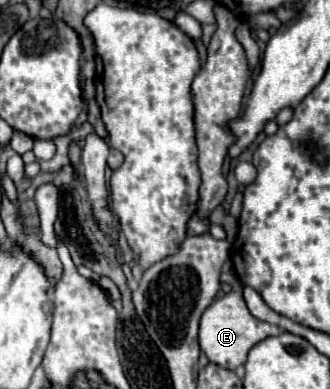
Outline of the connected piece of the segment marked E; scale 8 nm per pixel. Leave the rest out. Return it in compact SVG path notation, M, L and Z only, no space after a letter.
M227 262L221 271L220 281L222 283L228 283L231 286L231 291L217 297L203 313L201 317L201 327L199 327L199 345L201 345L201 351L207 355L207 359L219 367L225 367L225 369L231 369L235 371L239 365L243 365L247 361L247 353L253 345L257 345L259 341L271 337L271 335L279 335L281 329L277 325L271 325L271 323L265 323L265 321L259 321L255 319L245 301L243 301L243 287L241 283L233 283L235 280L239 280L233 271L231 262Z

